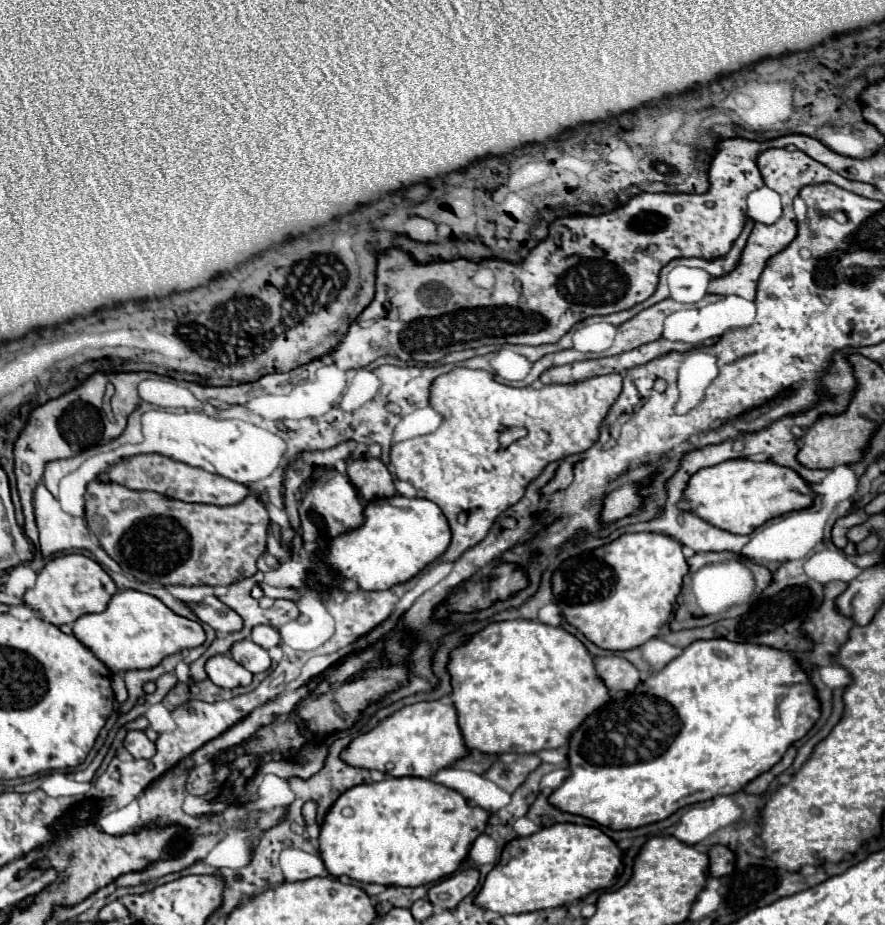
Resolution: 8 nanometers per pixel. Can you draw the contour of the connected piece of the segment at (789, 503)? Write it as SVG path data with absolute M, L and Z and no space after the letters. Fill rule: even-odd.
M726 460L718 466L696 472L684 490L684 498L696 516L734 534L750 534L772 518L814 504L810 484L796 470L776 462L754 460Z

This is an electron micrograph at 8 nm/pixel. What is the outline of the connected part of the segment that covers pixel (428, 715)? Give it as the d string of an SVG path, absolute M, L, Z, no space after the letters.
M418 702L412 706L406 706L398 710L394 716L382 720L374 730L358 736L352 740L352 744L342 752L342 758L358 768L368 768L368 770L386 770L386 764L392 762L390 776L420 776L420 778L432 778L438 770L450 768L456 760L466 758L470 754L464 736L458 726L458 712L452 704L448 702Z

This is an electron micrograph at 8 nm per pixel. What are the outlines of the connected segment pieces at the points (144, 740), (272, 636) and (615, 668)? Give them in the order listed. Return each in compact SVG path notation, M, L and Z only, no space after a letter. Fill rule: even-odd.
M132 730L126 734L124 746L134 758L152 758L156 752L154 742L150 742L148 736L144 732L138 732L138 730Z
M256 626L254 630L252 630L252 636L250 636L250 640L252 642L256 642L258 646L262 646L262 648L274 648L274 646L278 646L282 640L280 640L280 636L278 636L278 630L276 628L270 628L270 626Z
M622 656L596 658L596 670L612 696L614 692L632 692L640 682L638 668Z

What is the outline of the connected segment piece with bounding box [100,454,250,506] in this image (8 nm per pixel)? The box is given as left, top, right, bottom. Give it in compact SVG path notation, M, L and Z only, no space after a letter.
M138 454L138 456L126 458L114 464L108 472L100 474L100 478L126 484L126 488L132 488L132 490L154 490L158 494L164 494L182 502L204 502L204 504L216 504L216 506L238 504L250 494L250 488L240 482L228 480L218 474L210 474L206 470L188 466L184 462L164 458L160 454Z

